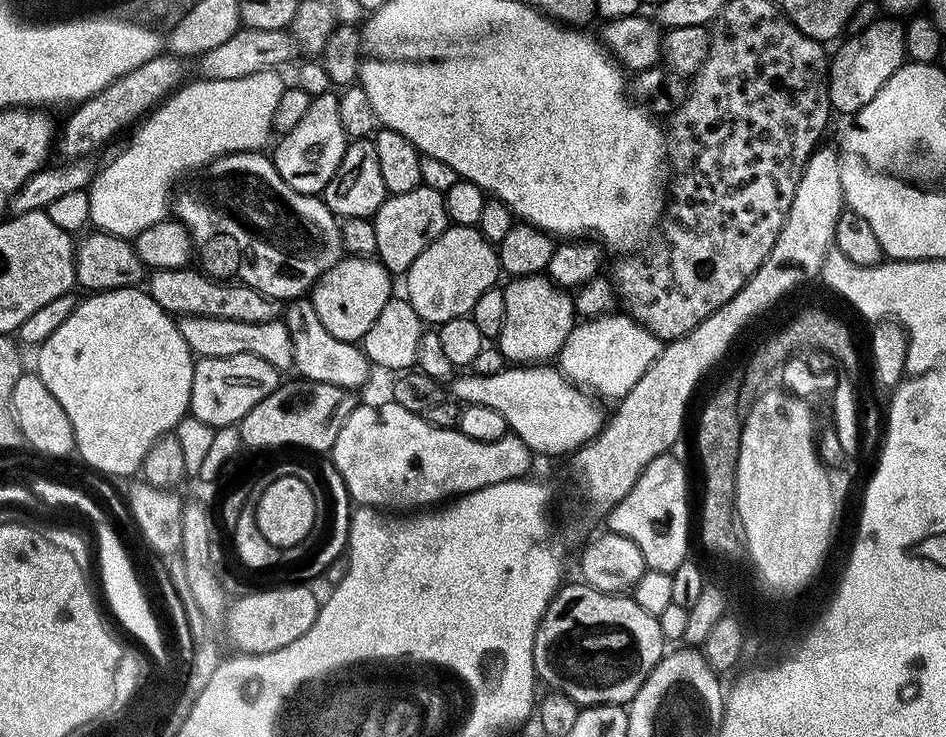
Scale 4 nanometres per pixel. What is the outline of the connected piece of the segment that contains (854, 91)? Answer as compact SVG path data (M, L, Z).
M896 18L883 19L873 19L872 24L866 26L866 30L851 33L847 37L849 40L836 53L834 51L831 53L828 66L828 93L830 94L833 113L848 112L847 114L855 114L858 110L862 110L862 106L866 106L866 102L870 102L870 98L874 98L874 94L878 94L878 90L882 90L882 86L886 86L890 74L894 74L906 62L904 24Z

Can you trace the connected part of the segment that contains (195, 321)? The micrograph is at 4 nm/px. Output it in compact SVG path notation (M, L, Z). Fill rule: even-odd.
M185 316L179 321L179 326L186 346L197 357L230 358L230 354L254 354L277 370L293 367L291 336L283 319L277 318L270 322L234 322L226 318Z

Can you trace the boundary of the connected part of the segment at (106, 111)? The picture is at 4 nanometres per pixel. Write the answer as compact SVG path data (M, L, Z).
M155 56L134 66L130 74L122 74L114 82L110 82L110 86L98 90L98 94L94 94L89 100L75 105L69 111L72 113L69 114L68 121L59 125L58 139L54 144L55 151L60 151L64 160L79 160L92 154L88 152L106 143L115 132L135 125L185 83L184 64L185 61L179 56Z

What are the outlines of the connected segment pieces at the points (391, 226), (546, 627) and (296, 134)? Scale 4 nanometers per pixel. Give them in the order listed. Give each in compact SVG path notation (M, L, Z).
M423 186L406 190L406 194L390 194L378 206L375 216L371 217L374 226L374 239L378 241L376 256L389 273L407 273L408 267L450 227L444 206L444 193Z
M565 583L552 597L540 625L536 627L532 647L534 670L541 685L548 684L544 686L551 691L566 694L581 706L624 706L635 698L656 663L666 654L666 641L659 619L646 614L646 610L642 610L642 606L638 606L638 602L632 599L631 595L606 592L603 587L588 584Z
M332 90L314 96L310 102L310 110L306 110L298 126L277 139L280 141L276 144L276 152L271 153L271 158L276 164L278 174L282 174L282 182L286 182L290 190L314 196L323 193L326 182L334 178L334 170L338 170L338 162L342 162L342 154L350 143L339 119L339 101L339 95Z

